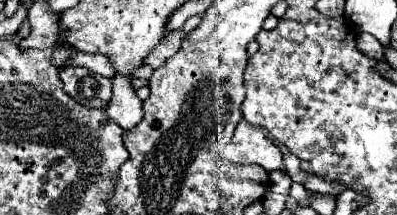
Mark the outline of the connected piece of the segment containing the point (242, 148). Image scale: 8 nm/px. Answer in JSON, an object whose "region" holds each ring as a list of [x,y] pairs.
{"region":[[[241,121],[231,143],[223,149],[223,159],[233,163],[257,163],[267,171],[283,169],[283,155],[265,133],[265,127]]]}

